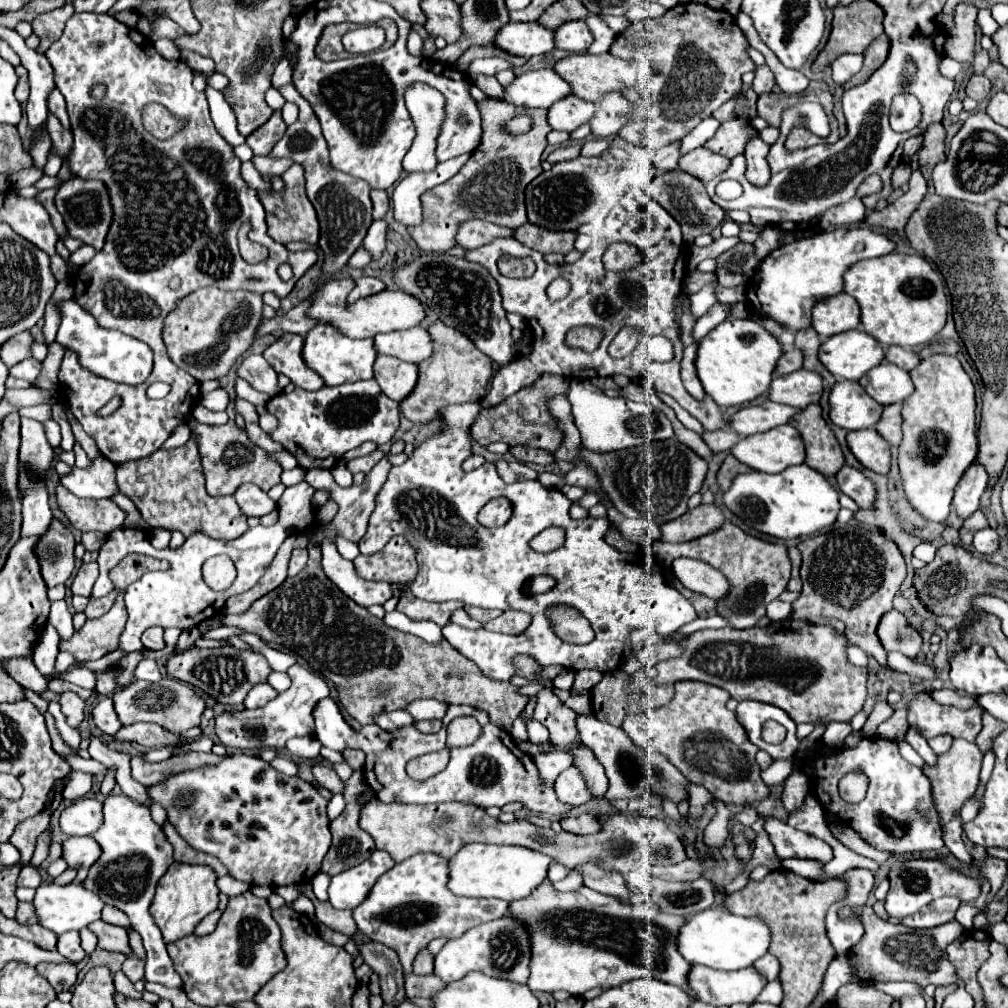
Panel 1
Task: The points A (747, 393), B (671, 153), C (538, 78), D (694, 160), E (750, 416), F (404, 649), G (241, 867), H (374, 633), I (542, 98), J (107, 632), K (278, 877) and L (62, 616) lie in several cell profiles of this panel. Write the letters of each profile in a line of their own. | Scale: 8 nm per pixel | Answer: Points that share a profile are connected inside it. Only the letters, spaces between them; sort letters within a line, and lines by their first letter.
A
B
C I
D
E
F H
G K
J
L

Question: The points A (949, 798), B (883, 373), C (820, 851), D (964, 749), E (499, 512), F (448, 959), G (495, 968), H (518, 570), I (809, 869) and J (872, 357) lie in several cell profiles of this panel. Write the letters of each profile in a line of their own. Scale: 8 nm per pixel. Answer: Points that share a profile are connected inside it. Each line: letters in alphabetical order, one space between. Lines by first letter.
A D
B
C
E
F G
H
I
J

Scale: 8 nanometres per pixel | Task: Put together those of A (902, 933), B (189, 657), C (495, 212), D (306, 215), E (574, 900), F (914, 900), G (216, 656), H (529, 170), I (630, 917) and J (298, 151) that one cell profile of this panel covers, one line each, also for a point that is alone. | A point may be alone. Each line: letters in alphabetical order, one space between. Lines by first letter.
A
B G
C H
D
E I
F
J

